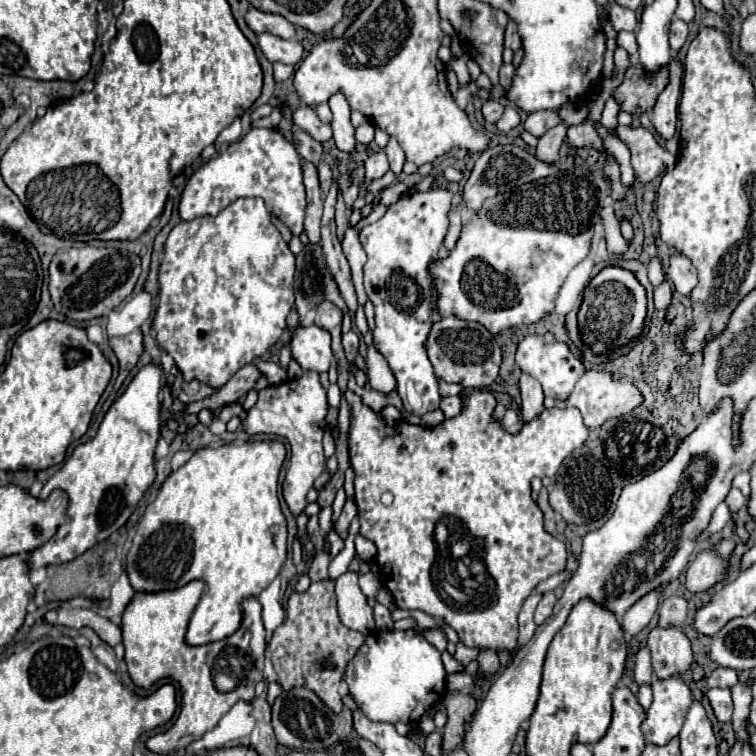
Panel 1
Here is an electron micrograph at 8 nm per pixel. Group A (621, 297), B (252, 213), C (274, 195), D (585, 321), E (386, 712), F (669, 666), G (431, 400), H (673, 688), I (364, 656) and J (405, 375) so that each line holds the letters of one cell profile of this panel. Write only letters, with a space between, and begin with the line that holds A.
A D
B
C
E I
F
G J
H

